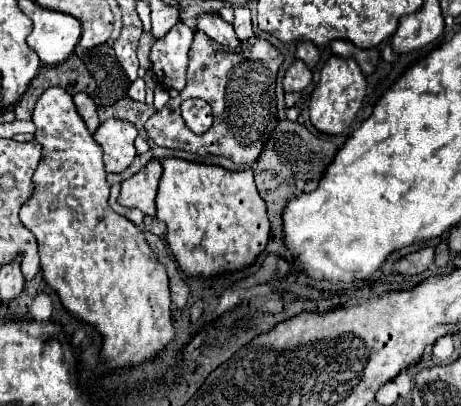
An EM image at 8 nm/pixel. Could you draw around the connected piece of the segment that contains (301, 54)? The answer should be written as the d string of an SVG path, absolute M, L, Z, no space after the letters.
M300 42L296 48L296 58L300 58L308 68L314 68L320 60L320 52L312 42Z

